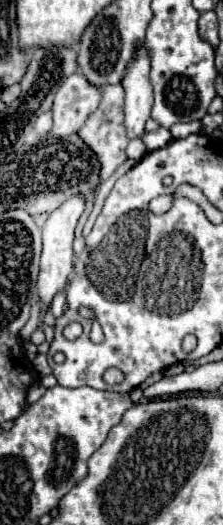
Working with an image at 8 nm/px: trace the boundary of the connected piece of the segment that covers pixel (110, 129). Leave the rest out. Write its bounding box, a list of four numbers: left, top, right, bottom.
[79,84,127,180]

